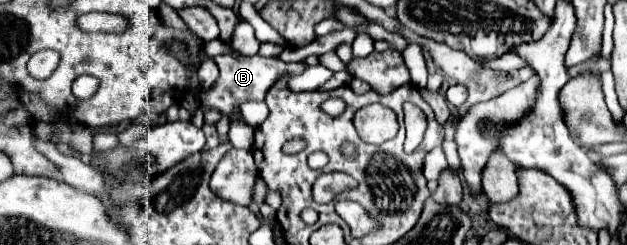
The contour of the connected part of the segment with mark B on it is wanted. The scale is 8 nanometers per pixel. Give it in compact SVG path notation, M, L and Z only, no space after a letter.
M217 55L214 60L219 68L218 79L216 83L208 89L200 93L200 101L206 107L214 107L218 111L222 111L224 115L228 115L230 121L242 121L240 115L240 105L254 99L254 101L262 101L266 91L276 83L276 79L284 73L290 75L298 75L306 69L306 63L284 63L280 59L264 59L264 57L240 57L240 55Z

